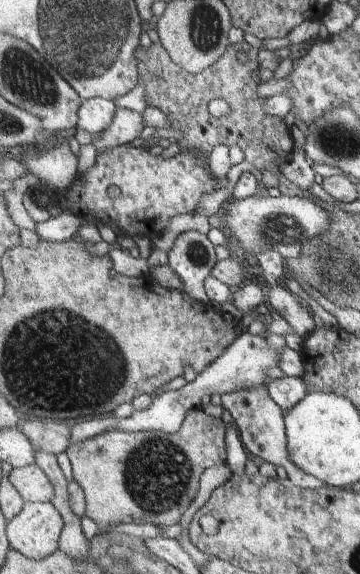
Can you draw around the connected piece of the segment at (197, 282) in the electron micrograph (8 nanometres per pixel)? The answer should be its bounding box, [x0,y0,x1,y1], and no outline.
[169,231,218,305]

